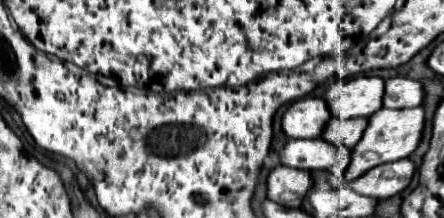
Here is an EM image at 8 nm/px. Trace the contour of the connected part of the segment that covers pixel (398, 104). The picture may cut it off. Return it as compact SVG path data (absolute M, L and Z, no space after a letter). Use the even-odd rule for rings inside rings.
M388 78L384 84L384 98L382 106L384 108L412 108L420 106L424 98L422 84L410 78Z

